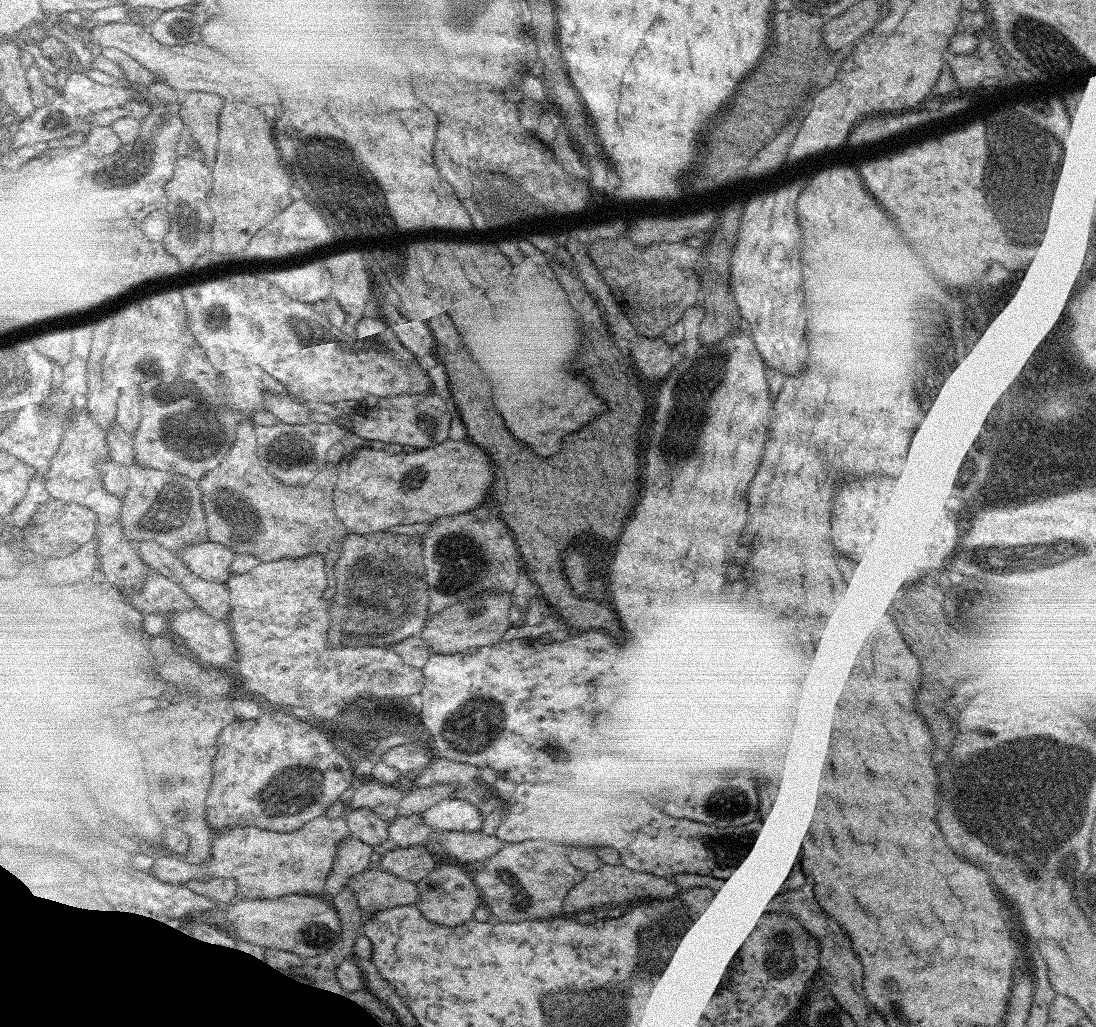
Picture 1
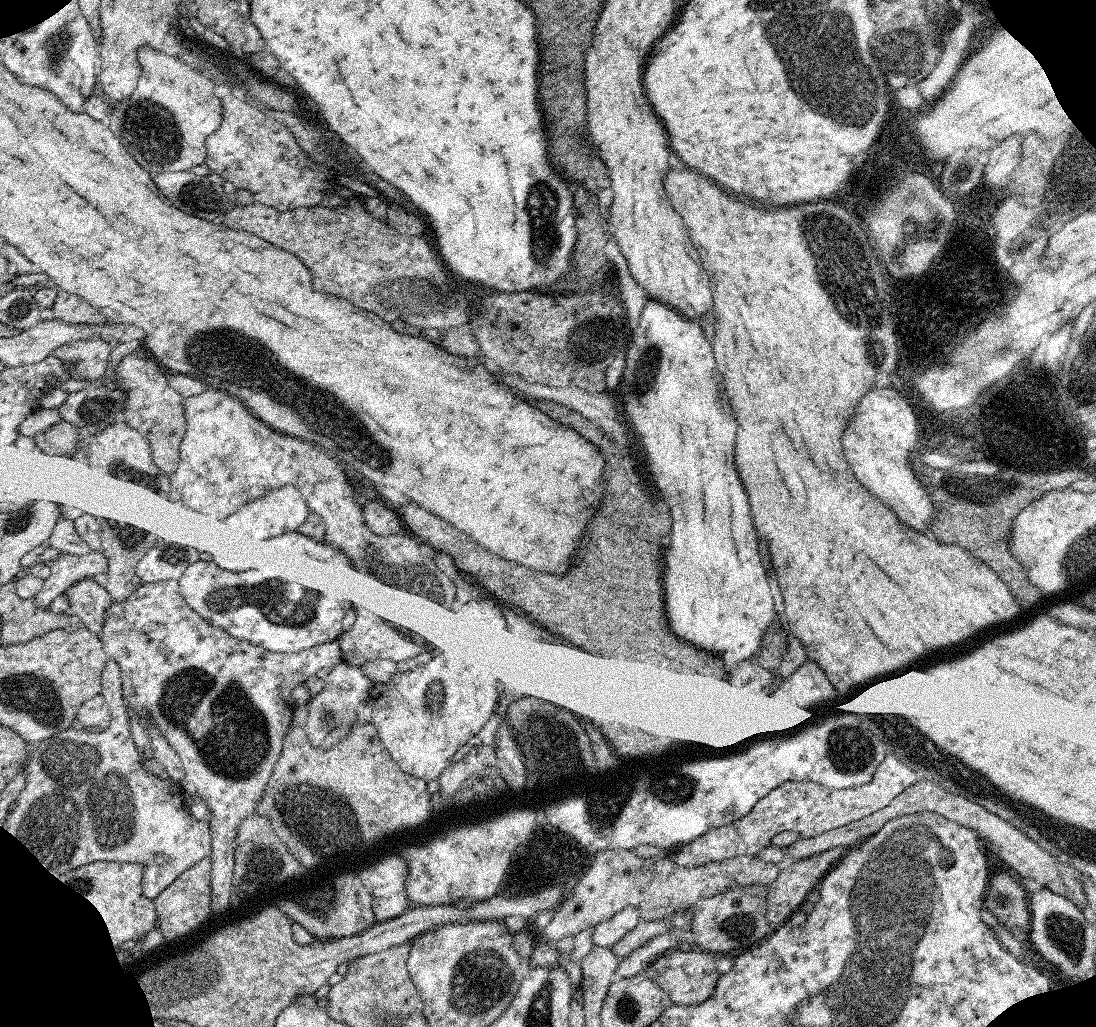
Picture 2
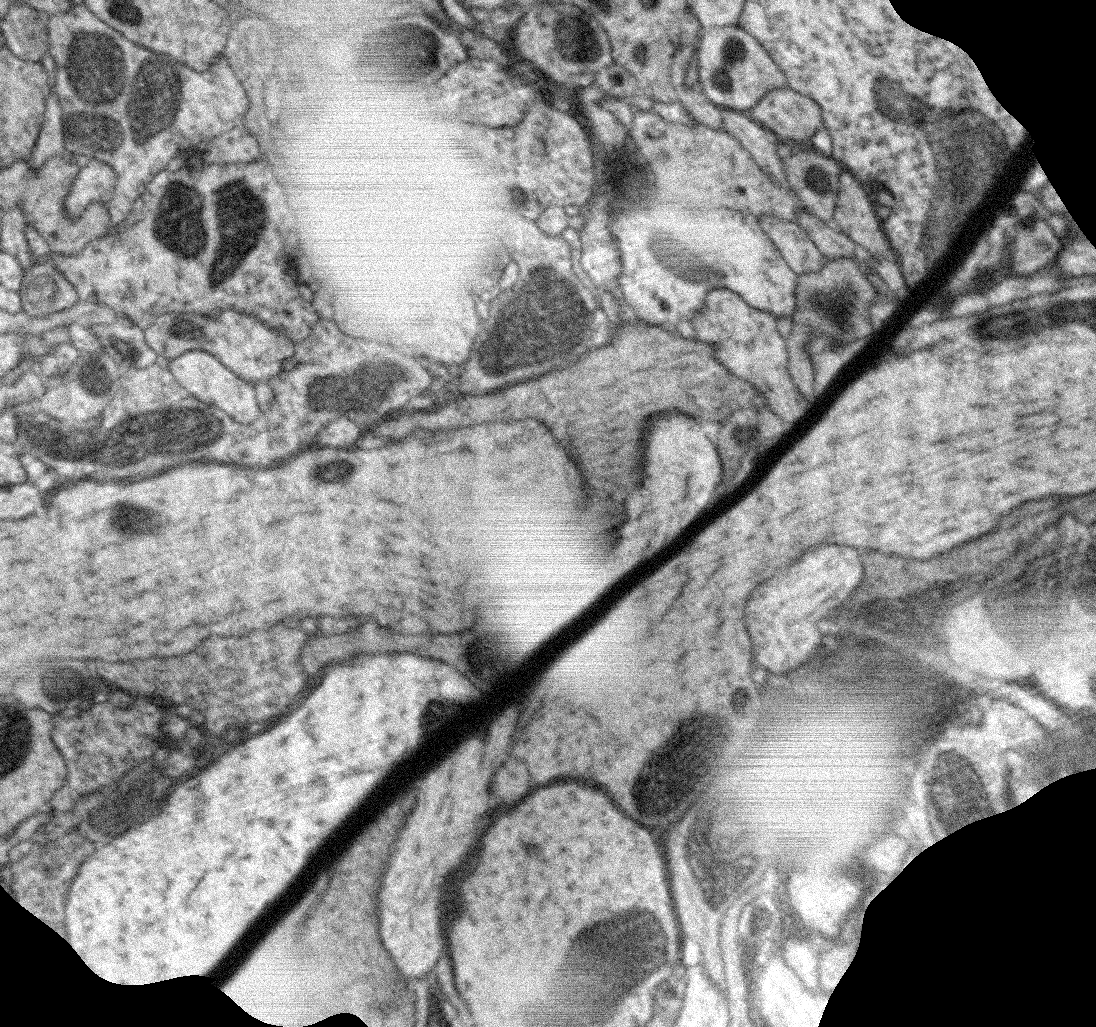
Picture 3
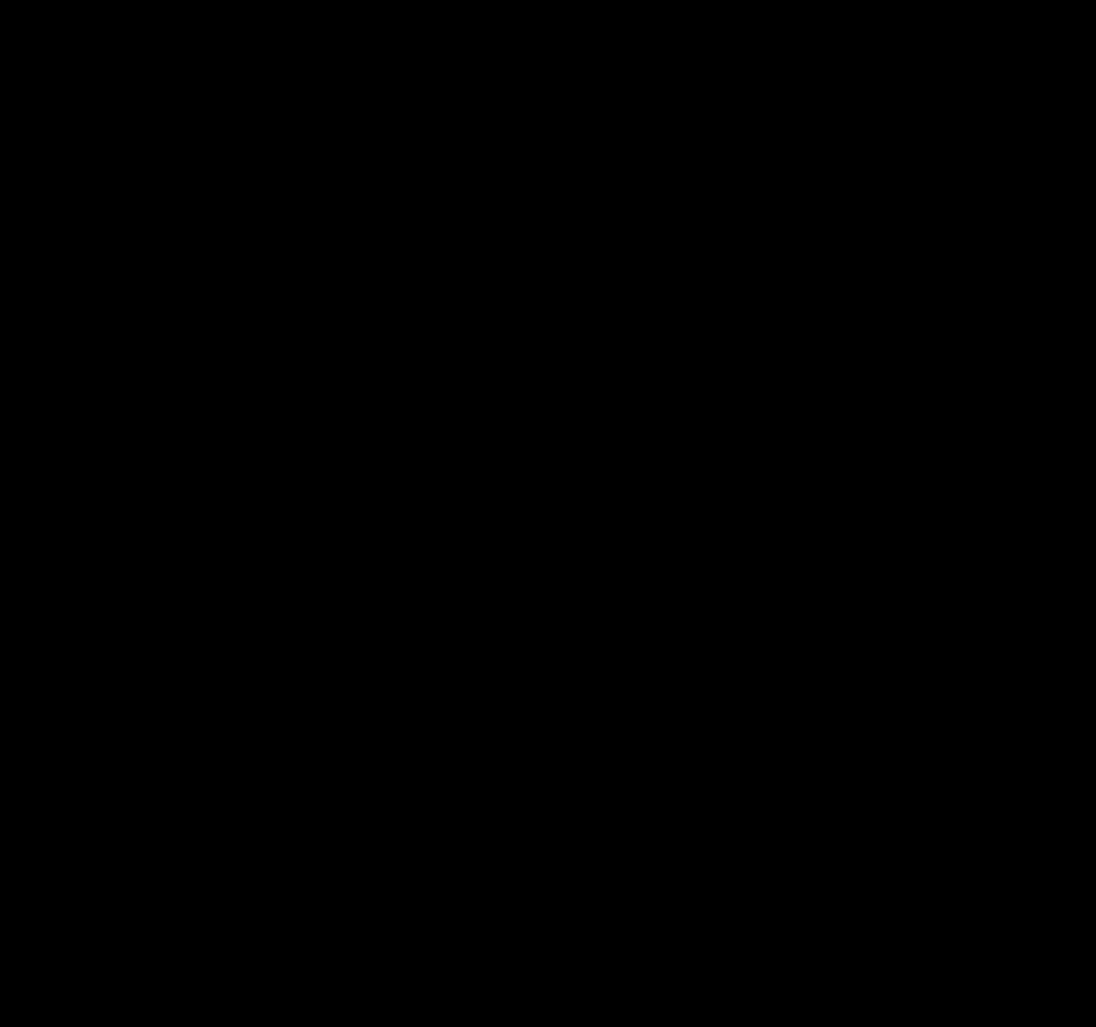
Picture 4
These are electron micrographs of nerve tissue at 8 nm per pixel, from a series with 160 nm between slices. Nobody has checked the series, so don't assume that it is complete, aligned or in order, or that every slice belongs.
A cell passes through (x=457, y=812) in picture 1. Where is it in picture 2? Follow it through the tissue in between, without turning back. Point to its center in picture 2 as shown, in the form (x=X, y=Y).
(x=607, y=933)

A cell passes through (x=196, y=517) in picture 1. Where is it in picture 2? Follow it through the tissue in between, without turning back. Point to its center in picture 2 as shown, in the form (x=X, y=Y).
(x=267, y=874)

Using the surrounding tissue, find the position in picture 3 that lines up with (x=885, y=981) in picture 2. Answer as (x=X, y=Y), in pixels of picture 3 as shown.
(x=983, y=169)

